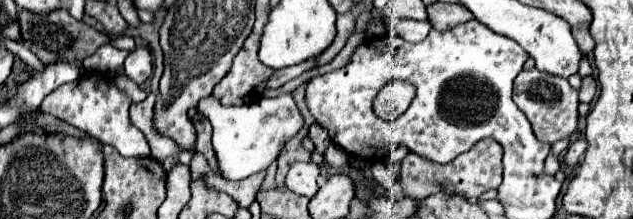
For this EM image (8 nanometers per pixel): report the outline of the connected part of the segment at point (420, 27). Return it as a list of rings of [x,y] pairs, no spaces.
[[[399,19],[399,21],[397,21],[397,27],[395,27],[395,33],[397,33],[401,39],[409,41],[409,43],[419,43],[419,41],[423,41],[423,39],[429,35],[431,29],[433,29],[433,27],[431,27],[429,21]]]

